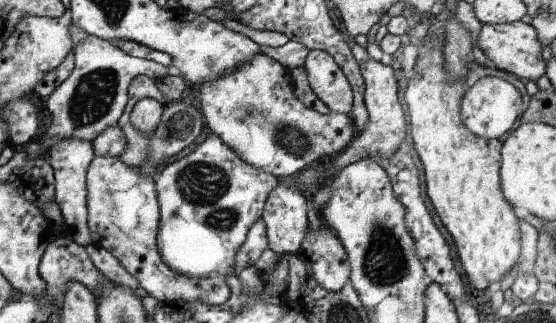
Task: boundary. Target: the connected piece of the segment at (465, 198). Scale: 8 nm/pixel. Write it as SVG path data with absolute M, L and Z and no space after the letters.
M443 35L440 37L426 36L424 45L419 49L413 74L408 77L408 87L406 87L404 95L411 118L409 136L410 140L415 142L420 158L423 159L427 175L428 196L432 199L434 209L444 227L454 239L460 263L462 263L469 283L475 290L484 291L493 283L502 281L519 259L521 253L519 212L506 201L506 197L500 189L500 151L508 135L498 137L498 139L477 137L472 131L468 131L462 122L460 111L466 91L476 81L490 77L486 75L500 75L500 71L494 69L493 65L484 67L484 65L474 62L474 65L470 67L470 73L464 79L450 83L448 75L444 71L442 47L444 47Z

